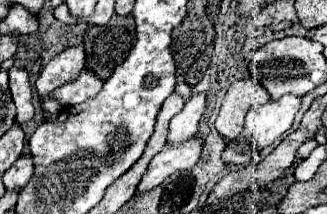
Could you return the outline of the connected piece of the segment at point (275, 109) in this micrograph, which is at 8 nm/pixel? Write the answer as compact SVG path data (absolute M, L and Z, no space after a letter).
M285 95L281 97L279 101L269 101L265 105L257 105L257 107L251 107L247 111L247 117L245 117L245 127L241 131L241 135L233 141L227 143L225 151L223 151L223 163L239 163L239 165L249 165L249 161L257 155L257 151L265 149L267 145L271 145L273 141L277 141L281 137L281 133L285 133L291 125L293 125L293 119L295 119L295 113L299 111L299 105L301 105L301 99L295 97L295 95Z

